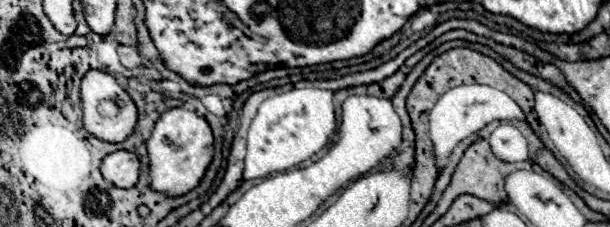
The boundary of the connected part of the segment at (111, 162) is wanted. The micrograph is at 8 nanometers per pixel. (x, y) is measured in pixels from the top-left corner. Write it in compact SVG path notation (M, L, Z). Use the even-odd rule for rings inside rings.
M114 151L104 157L100 171L102 171L102 177L114 183L116 187L128 189L128 187L134 187L138 181L140 161L136 159L136 155L128 151Z

